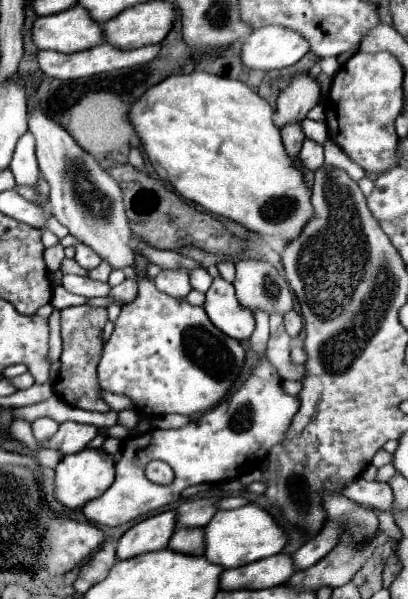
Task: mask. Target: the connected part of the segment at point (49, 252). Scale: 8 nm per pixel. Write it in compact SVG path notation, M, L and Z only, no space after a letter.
M58 242L56 246L52 248L46 248L44 250L44 260L46 260L46 266L50 272L56 272L64 260L64 246Z

